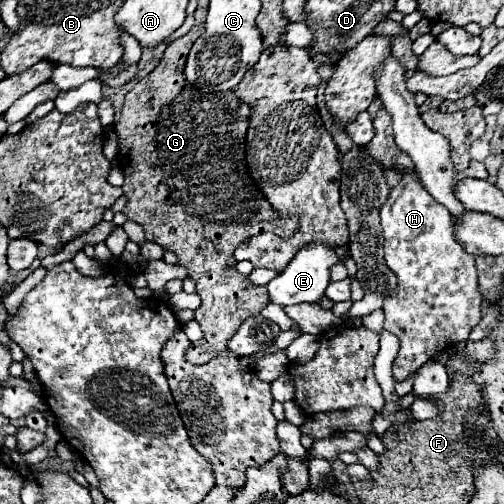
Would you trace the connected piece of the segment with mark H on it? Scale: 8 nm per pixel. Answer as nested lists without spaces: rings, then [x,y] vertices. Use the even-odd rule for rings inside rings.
[[[405,174],[401,182],[391,190],[387,204],[381,208],[381,226],[385,236],[385,262],[397,276],[395,292],[387,296],[383,302],[383,312],[385,312],[383,330],[399,338],[401,348],[399,356],[393,362],[393,378],[395,382],[403,382],[411,374],[415,374],[425,362],[433,360],[435,354],[447,350],[445,346],[469,340],[471,330],[483,318],[481,314],[483,298],[477,288],[475,258],[469,252],[465,252],[461,244],[453,240],[453,228],[455,228],[453,216],[423,188],[423,184],[413,174]]]

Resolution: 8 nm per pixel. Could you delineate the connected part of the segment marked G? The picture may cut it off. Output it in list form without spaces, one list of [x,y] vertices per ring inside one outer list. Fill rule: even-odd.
[[[163,56],[159,66],[137,82],[137,86],[125,96],[121,118],[115,124],[119,140],[117,162],[125,172],[123,192],[127,196],[127,204],[123,214],[143,226],[149,242],[159,244],[163,250],[169,250],[179,258],[179,264],[187,268],[189,278],[197,284],[197,294],[201,296],[195,320],[203,330],[203,338],[187,350],[187,360],[191,364],[205,364],[215,358],[219,350],[227,348],[227,340],[239,330],[239,324],[243,324],[249,316],[261,314],[261,310],[269,304],[267,286],[257,286],[235,270],[235,248],[263,230],[271,230],[281,238],[291,238],[299,230],[299,218],[279,214],[263,196],[257,182],[249,176],[245,160],[249,118],[251,106],[237,98],[233,90],[195,92],[195,88],[191,88],[187,78],[179,76],[179,72],[171,72],[171,76],[167,76],[167,56]]]

